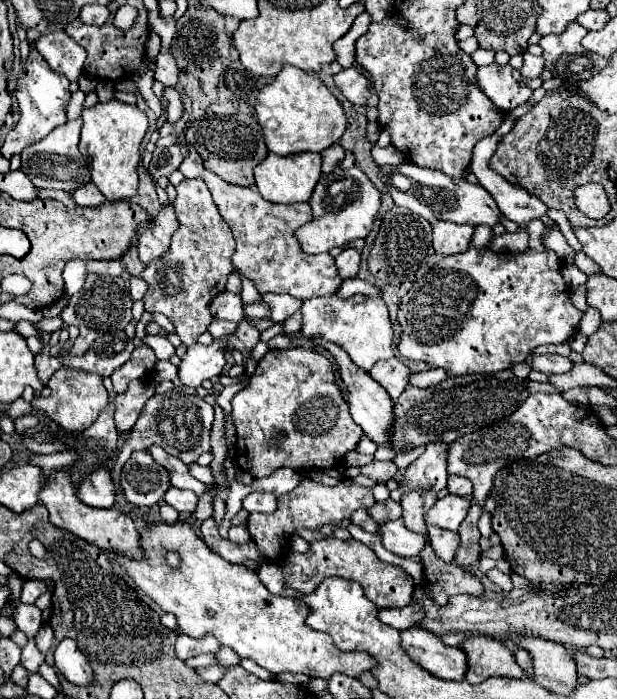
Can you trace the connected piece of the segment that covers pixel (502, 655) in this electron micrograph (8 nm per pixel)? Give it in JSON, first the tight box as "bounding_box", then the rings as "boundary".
{"bounding_box":[459,637,527,683],"boundary":[[[471,637],[459,645],[467,655],[467,675],[469,683],[481,683],[485,677],[527,677],[527,673],[517,665],[513,653],[495,639]]]}

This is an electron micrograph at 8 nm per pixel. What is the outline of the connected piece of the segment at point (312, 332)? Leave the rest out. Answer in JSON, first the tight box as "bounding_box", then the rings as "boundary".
{"bounding_box":[301,295,395,371],"boundary":[[[353,295],[349,299],[343,297],[313,297],[303,301],[303,327],[301,333],[311,337],[321,337],[325,341],[337,343],[347,351],[353,363],[365,371],[369,371],[377,361],[389,359],[395,355],[393,347],[393,325],[389,321],[389,311],[383,299],[369,299],[365,295]]]}

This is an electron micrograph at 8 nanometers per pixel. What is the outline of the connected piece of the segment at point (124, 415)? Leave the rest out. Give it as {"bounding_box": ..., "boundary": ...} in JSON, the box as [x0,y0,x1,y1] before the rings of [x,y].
{"bounding_box":[113,379,155,433],"boundary":[[[141,379],[137,383],[129,385],[129,391],[115,395],[113,399],[113,407],[115,407],[115,425],[121,433],[131,431],[131,427],[135,425],[141,407],[147,403],[147,399],[151,399],[155,393],[155,381],[147,381]]]}

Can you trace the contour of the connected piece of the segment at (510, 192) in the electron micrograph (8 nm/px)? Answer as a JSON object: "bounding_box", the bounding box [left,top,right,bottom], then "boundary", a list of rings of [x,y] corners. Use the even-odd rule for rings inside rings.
{"bounding_box":[471,137,547,225],"boundary":[[[485,137],[481,139],[475,149],[473,149],[473,161],[471,161],[471,173],[479,179],[479,185],[485,187],[491,197],[495,199],[497,207],[501,209],[501,213],[519,223],[525,225],[531,219],[539,219],[541,215],[547,213],[547,205],[543,205],[535,195],[531,195],[529,191],[511,185],[505,177],[501,177],[497,171],[493,171],[489,167],[489,159],[491,153],[495,151],[497,143],[501,137]]]}

